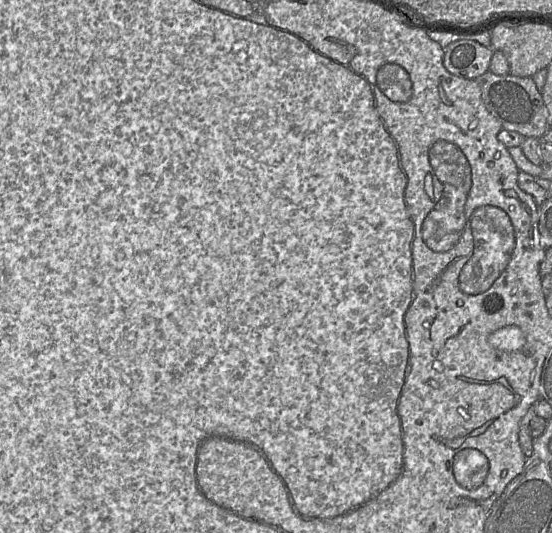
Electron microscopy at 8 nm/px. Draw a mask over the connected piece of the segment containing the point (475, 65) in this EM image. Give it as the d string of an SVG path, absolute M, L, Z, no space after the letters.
M458 40L445 48L443 64L449 73L474 80L489 71L493 52L478 42Z

